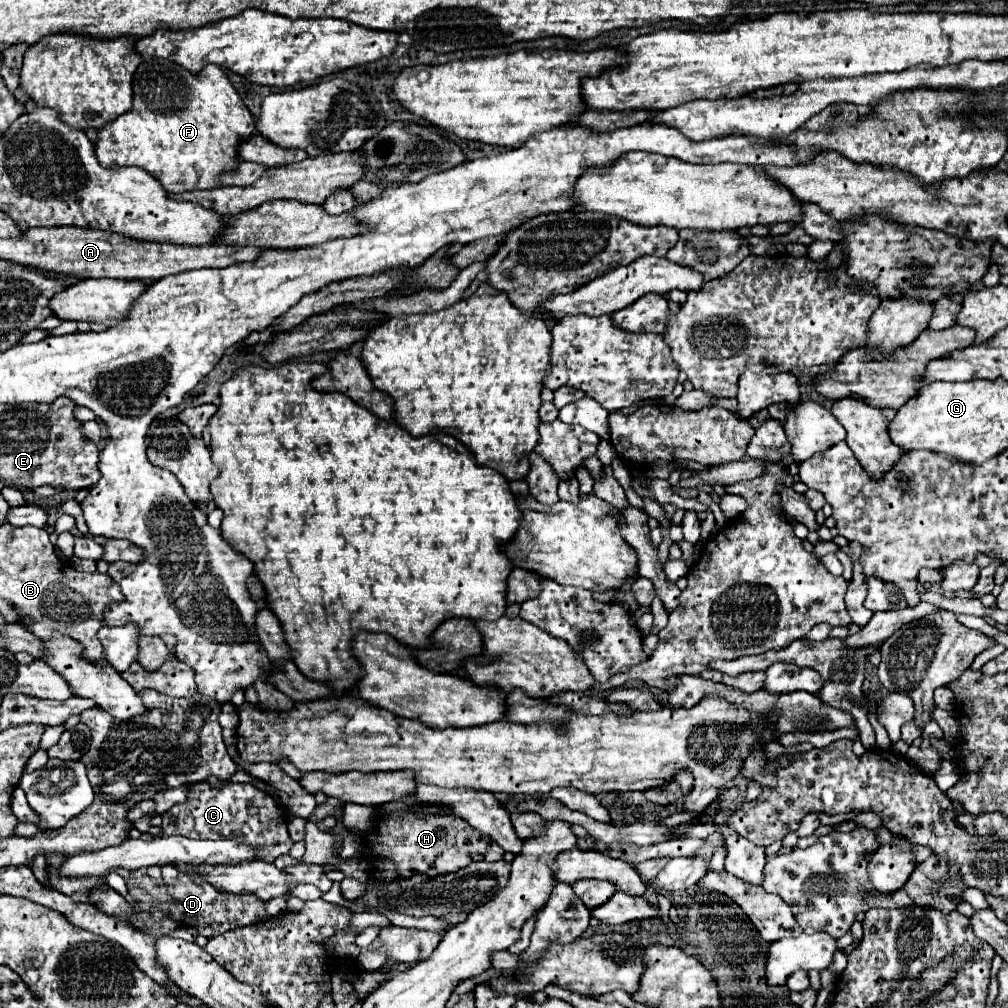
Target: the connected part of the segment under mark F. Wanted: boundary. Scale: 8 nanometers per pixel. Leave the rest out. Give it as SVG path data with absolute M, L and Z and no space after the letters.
M148 59L142 61L134 73L132 81L134 103L124 115L114 121L104 123L98 129L96 157L102 167L114 165L136 165L146 169L156 177L168 193L184 193L194 189L212 189L218 185L218 175L226 169L238 165L236 147L240 141L248 139L254 129L254 117L242 103L238 91L232 87L230 79L218 65L206 65L200 73L190 73L188 69L176 65L168 59Z

